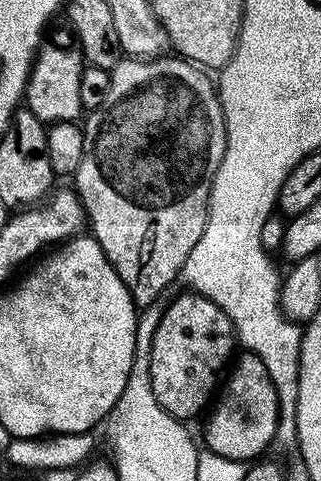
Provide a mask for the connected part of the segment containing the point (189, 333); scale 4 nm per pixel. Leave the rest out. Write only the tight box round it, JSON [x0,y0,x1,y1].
[149,290,237,422]

